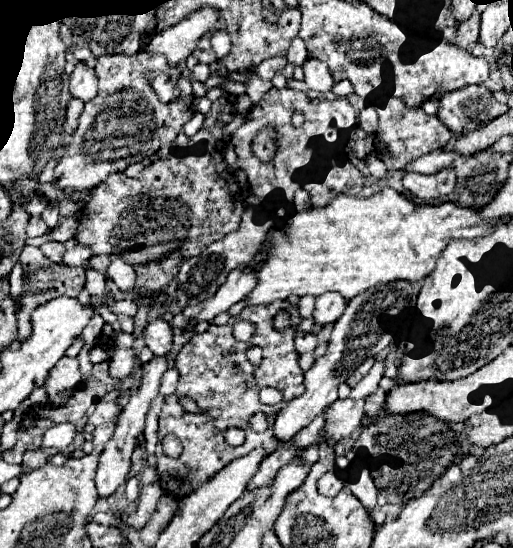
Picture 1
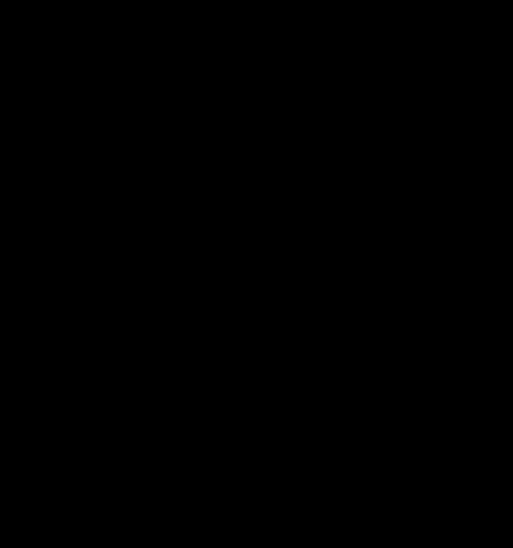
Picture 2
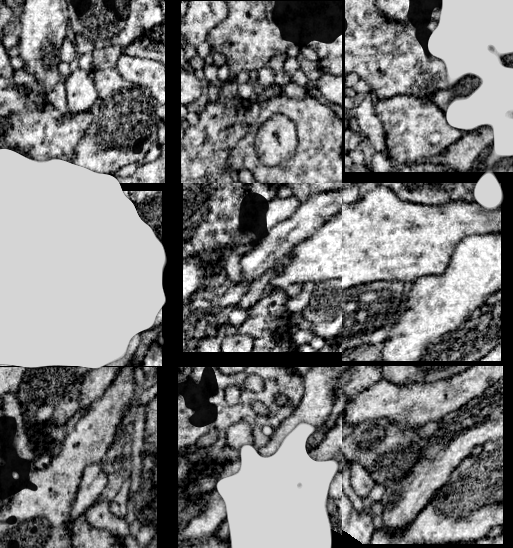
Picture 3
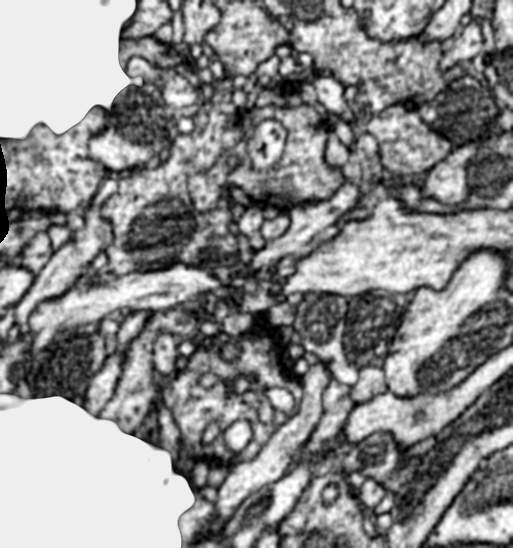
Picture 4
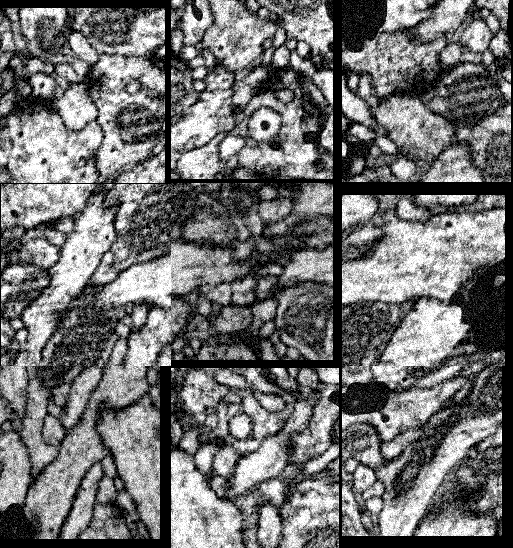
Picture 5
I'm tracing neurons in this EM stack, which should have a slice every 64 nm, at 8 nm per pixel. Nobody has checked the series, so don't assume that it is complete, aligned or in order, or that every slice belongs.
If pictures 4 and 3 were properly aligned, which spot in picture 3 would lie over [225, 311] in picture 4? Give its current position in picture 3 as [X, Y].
[233, 306]

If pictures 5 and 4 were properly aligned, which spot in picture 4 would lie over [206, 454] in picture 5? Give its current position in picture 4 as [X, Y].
[208, 462]

